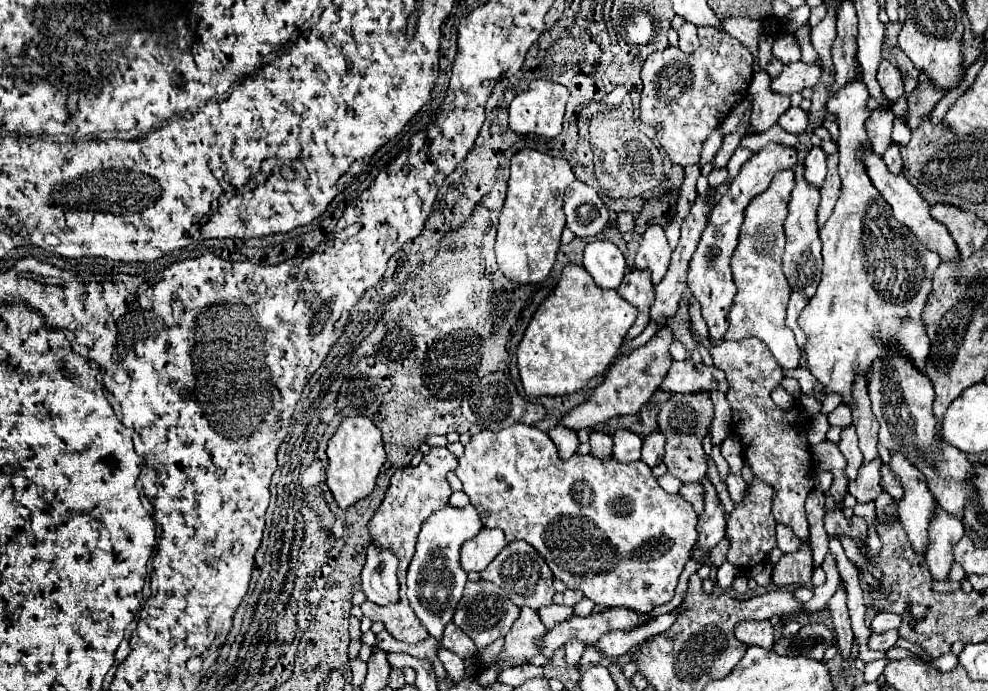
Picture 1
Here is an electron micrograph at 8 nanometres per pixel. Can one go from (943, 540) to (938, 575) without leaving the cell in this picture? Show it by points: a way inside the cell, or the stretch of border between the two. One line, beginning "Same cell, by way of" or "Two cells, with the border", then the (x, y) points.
Same cell, by way of (941, 558)

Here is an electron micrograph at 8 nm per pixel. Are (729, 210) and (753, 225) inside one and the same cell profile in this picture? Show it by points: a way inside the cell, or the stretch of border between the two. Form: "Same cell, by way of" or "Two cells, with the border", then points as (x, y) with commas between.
Two cells, with the border (734, 303), (736, 285), (733, 279), (730, 260), (739, 242), (744, 212), (757, 195), (764, 193), (768, 189), (775, 173), (793, 169)

